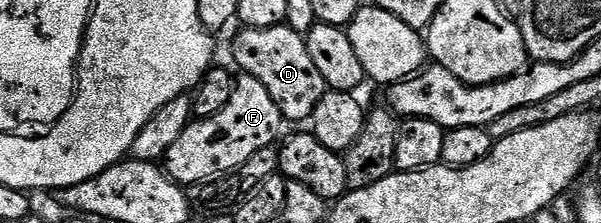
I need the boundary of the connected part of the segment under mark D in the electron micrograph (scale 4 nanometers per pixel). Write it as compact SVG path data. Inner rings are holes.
M286 23L278 24L272 28L243 28L235 36L235 60L239 63L239 72L257 78L265 90L269 90L269 98L277 102L284 121L303 120L310 121L317 102L323 93L328 91L328 86L321 78L317 66L313 66L313 58L309 58L307 41L304 33L295 32L287 27Z

